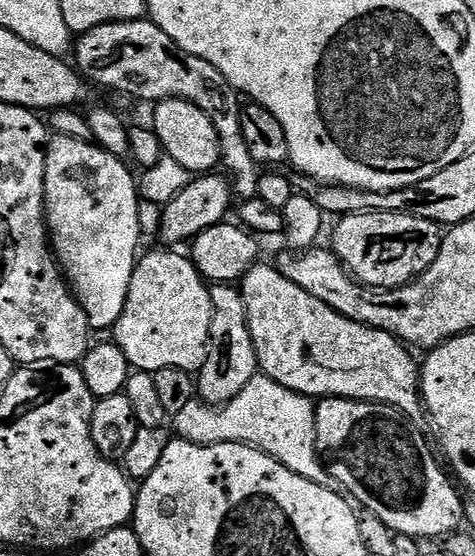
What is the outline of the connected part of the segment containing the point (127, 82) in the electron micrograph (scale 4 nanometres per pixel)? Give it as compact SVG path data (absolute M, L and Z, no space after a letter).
M146 17L108 25L96 25L96 29L88 29L84 34L77 36L76 42L78 44L74 47L75 60L73 59L73 62L77 70L91 84L99 83L110 91L119 91L120 94L131 95L134 99L147 99L147 104L150 105L162 103L165 99L183 99L204 109L204 113L212 117L212 125L216 125L216 133L220 137L222 146L221 166L232 184L233 194L237 198L239 195L239 200L242 201L257 196L260 185L260 165L252 157L252 149L248 149L248 141L244 141L242 136L240 117L243 104L234 86L220 73L220 69L216 69L216 65L208 65L208 61L180 49L180 45L176 45L176 41L172 41L172 37L164 33L164 29L160 29Z

